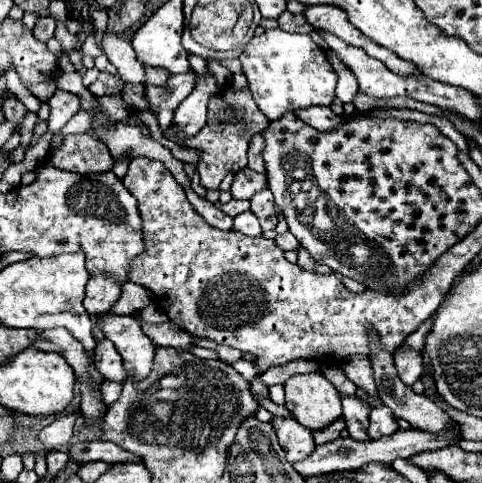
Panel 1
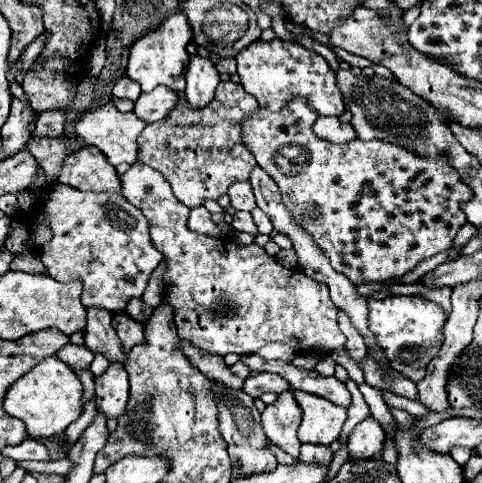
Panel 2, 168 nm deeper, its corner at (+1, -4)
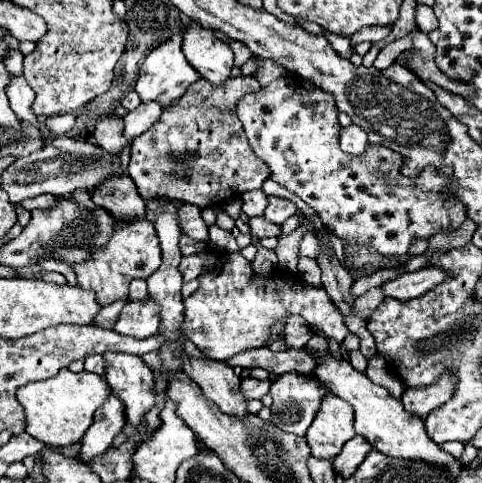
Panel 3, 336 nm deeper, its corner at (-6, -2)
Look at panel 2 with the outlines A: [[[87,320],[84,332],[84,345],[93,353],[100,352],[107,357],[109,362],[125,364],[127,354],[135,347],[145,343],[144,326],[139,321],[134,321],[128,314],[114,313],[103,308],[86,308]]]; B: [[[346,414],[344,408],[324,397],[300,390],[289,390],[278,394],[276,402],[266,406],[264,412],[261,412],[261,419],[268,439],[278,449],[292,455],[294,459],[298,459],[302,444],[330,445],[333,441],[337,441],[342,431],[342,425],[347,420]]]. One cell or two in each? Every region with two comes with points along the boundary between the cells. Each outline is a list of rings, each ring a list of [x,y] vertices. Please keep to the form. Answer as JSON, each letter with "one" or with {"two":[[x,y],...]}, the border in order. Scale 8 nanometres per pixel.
{"A":{"two":[[114,313],[112,327],[121,348],[127,353]]},"B":{"two":[[291,390],[295,402],[301,411],[301,420],[296,435],[303,443]]}}

